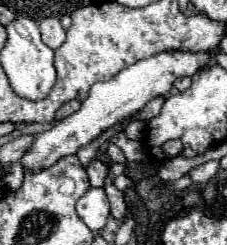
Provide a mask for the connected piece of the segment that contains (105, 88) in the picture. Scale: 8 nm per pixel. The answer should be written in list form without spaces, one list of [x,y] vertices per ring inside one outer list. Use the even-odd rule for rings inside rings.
[[[180,51],[160,53],[160,55],[142,59],[134,65],[122,69],[110,81],[94,83],[88,99],[82,103],[82,107],[74,115],[62,119],[52,129],[48,129],[36,137],[32,147],[24,153],[22,165],[30,171],[40,171],[44,167],[54,165],[60,157],[74,155],[80,147],[84,147],[92,139],[96,139],[102,131],[116,125],[120,119],[128,117],[130,113],[140,111],[150,99],[166,95],[172,89],[174,79],[184,77],[184,75],[194,75],[200,67],[204,67],[208,63],[208,57],[210,57],[210,53],[180,53]]]

